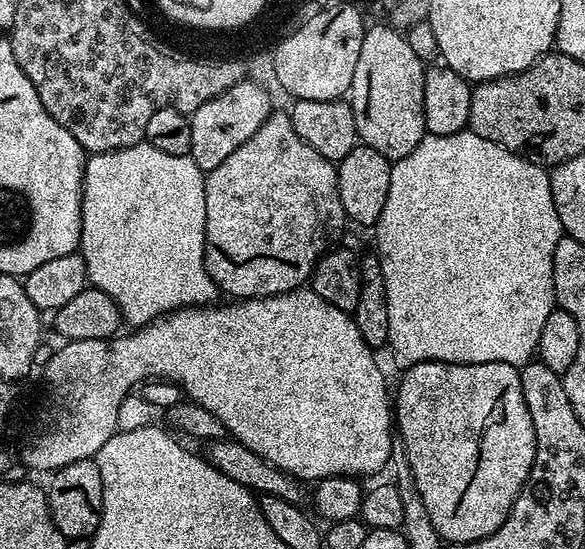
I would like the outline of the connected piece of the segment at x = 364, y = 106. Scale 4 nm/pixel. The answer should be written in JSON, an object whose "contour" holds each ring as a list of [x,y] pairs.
{"contour":[[[384,23],[384,25],[370,24],[363,35],[363,47],[359,47],[359,63],[355,63],[355,75],[351,79],[351,87],[347,94],[349,106],[353,108],[353,114],[355,115],[355,127],[357,128],[360,144],[375,147],[375,151],[379,151],[379,155],[383,155],[390,163],[411,155],[411,151],[415,151],[418,143],[427,136],[425,132],[425,112],[423,111],[423,79],[425,78],[427,65],[426,62],[421,62],[420,55],[409,46],[409,41],[406,37],[404,32],[394,33],[392,25],[389,23]]]}

